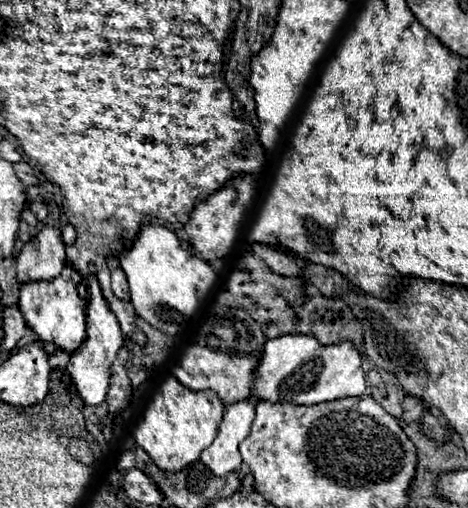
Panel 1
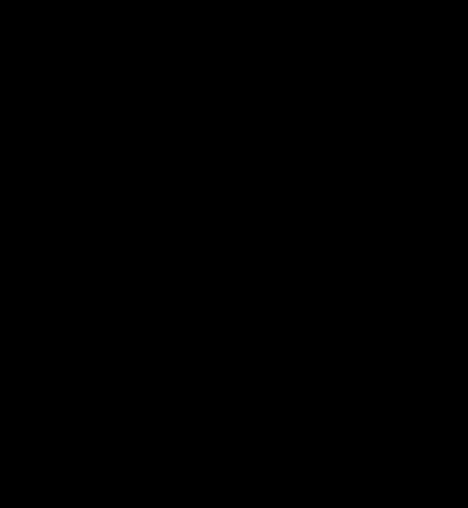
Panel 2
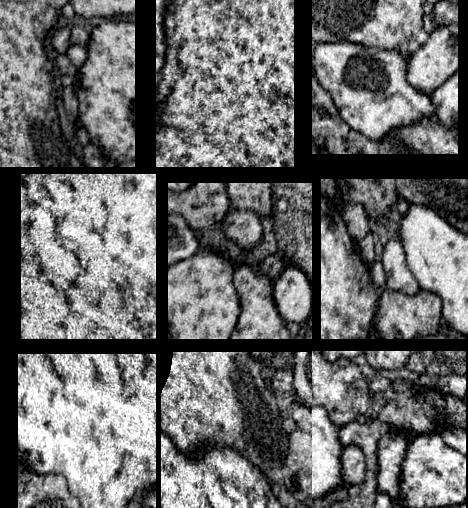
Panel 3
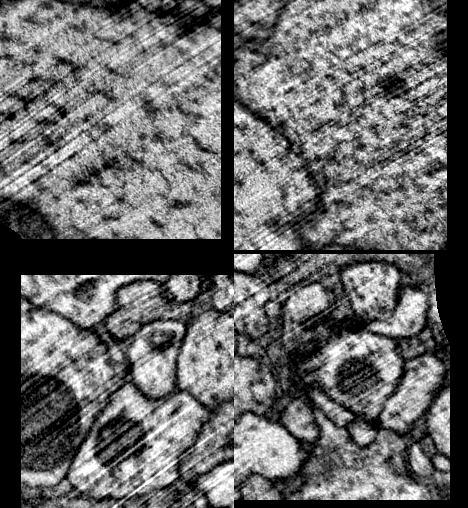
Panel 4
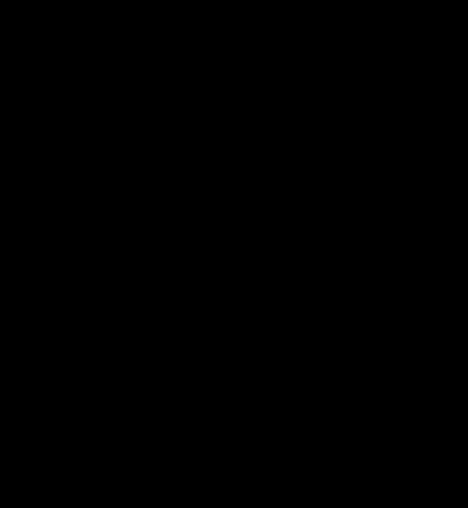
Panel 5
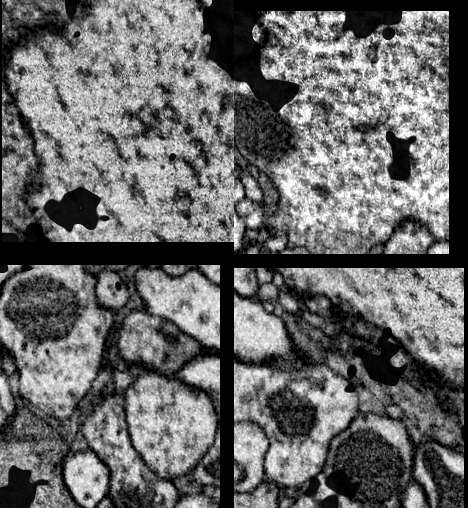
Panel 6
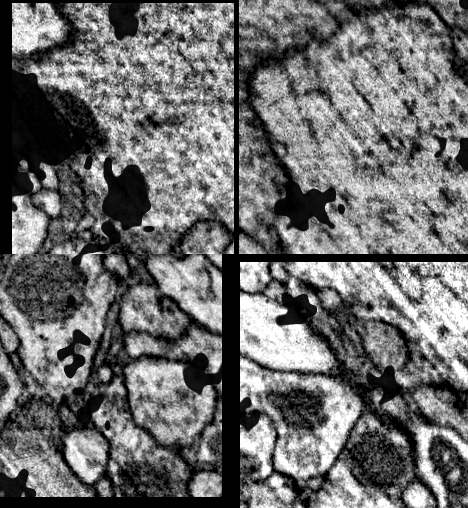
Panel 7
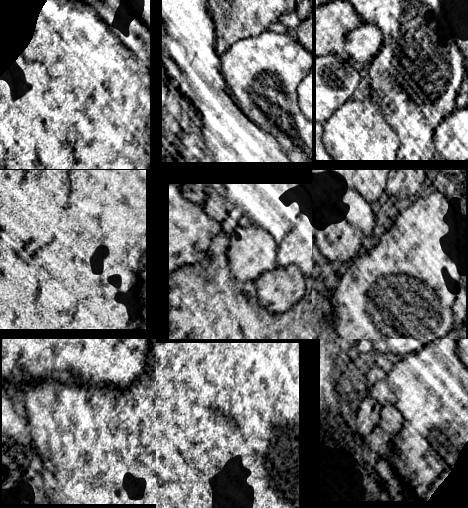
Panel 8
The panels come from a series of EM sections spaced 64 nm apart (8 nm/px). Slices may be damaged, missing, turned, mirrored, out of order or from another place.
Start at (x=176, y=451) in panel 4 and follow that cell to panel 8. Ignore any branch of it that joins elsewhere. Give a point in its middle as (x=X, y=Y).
(x=260, y=74)

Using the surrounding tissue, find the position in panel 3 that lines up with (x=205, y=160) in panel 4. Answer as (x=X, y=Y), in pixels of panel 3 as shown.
(x=106, y=359)

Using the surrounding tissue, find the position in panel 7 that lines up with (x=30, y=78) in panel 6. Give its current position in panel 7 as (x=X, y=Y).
(x=267, y=90)

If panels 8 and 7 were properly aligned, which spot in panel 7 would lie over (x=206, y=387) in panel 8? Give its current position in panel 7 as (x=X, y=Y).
(x=190, y=134)

